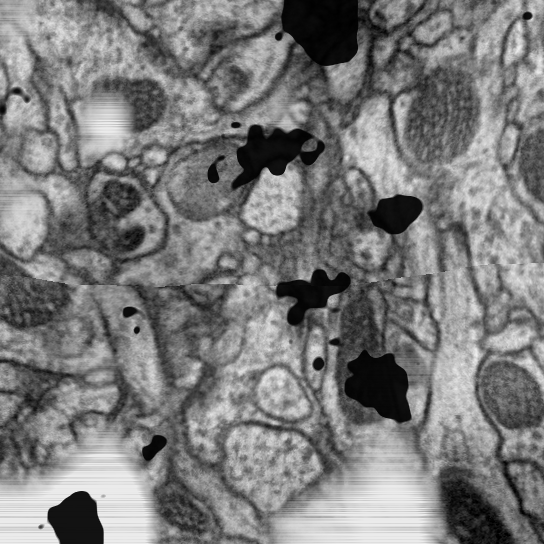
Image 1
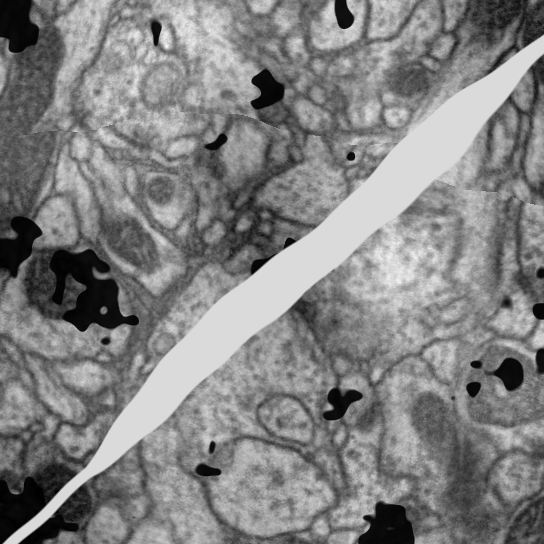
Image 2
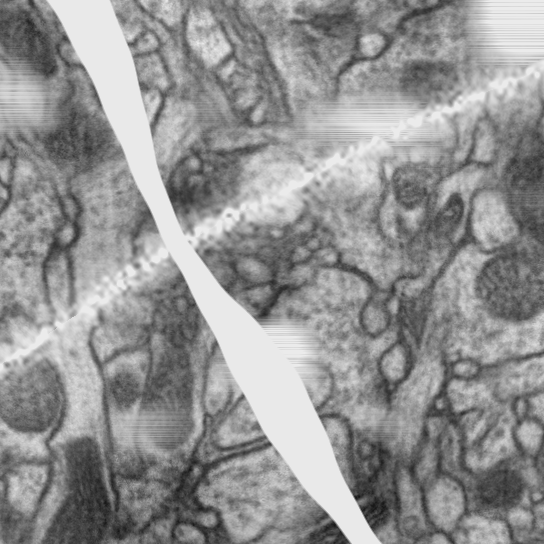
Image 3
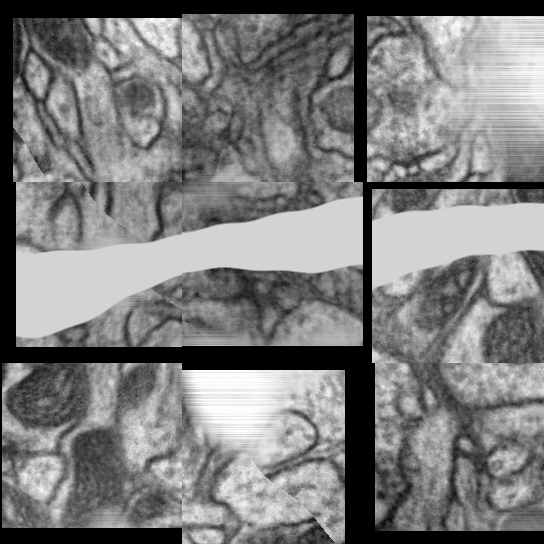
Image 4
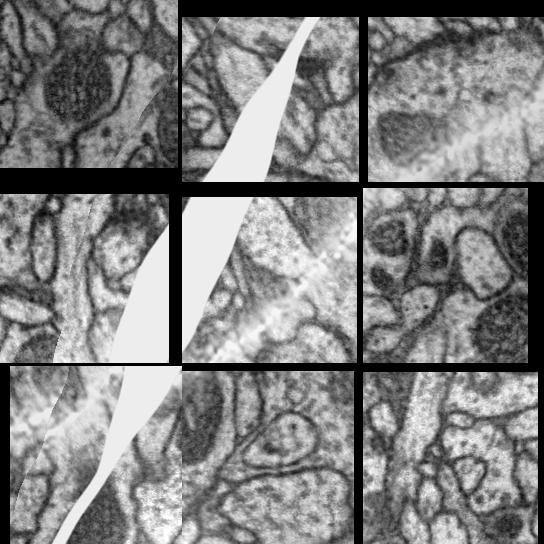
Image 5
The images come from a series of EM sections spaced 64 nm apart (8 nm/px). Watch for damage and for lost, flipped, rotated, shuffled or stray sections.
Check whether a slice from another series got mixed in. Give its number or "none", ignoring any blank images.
none

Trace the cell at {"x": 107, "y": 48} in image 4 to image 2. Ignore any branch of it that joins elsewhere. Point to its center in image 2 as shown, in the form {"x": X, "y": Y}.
{"x": 442, "y": 50}

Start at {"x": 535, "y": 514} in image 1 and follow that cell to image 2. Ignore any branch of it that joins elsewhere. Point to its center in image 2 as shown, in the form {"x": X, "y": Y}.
{"x": 515, "y": 477}

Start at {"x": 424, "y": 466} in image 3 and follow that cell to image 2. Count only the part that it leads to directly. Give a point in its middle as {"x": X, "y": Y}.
{"x": 136, "y": 510}

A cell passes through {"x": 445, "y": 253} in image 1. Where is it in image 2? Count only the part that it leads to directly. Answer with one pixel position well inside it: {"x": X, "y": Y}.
{"x": 516, "y": 320}

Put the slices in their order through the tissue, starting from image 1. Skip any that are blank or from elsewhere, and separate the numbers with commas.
1, 5, 3, 4, 2

